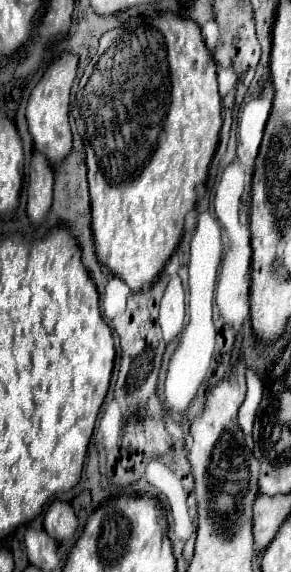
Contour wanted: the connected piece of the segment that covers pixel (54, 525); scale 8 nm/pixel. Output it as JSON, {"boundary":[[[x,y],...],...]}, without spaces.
{"boundary":[[[57,500],[49,506],[43,526],[45,526],[45,532],[51,534],[51,538],[61,542],[61,540],[71,540],[73,538],[73,534],[77,532],[79,522],[77,522],[77,516],[75,516],[71,504]]]}

